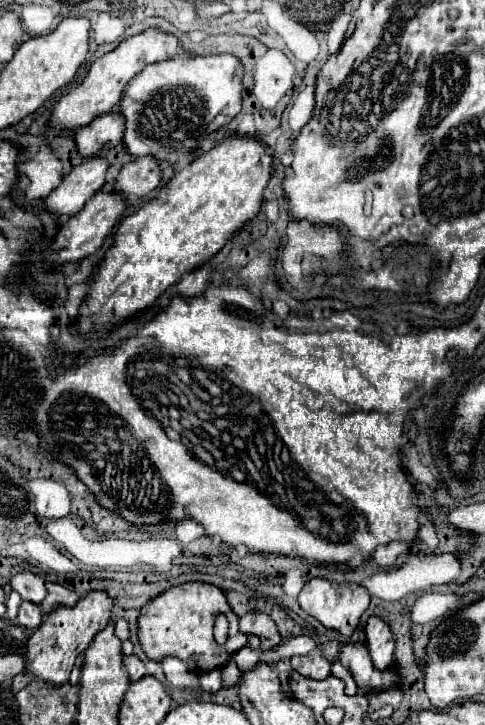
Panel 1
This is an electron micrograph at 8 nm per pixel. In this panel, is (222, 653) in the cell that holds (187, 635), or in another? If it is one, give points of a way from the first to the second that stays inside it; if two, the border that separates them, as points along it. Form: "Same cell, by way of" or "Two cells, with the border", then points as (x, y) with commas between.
Same cell, by way of (205, 646)

